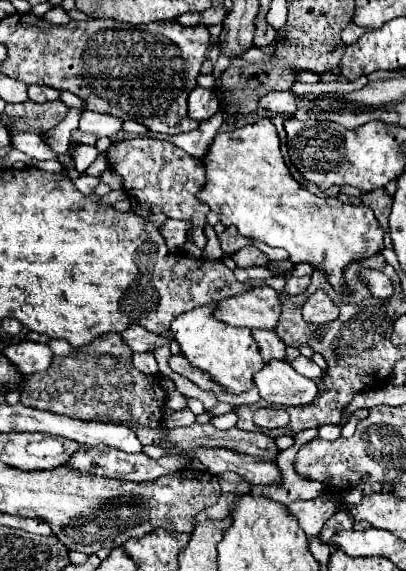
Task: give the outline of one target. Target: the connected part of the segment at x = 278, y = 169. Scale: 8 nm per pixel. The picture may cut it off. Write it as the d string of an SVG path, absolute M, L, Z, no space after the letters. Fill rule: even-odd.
M269 116L233 132L219 132L201 162L207 182L197 196L219 214L225 226L237 226L245 238L285 248L295 264L309 262L317 270L325 270L339 294L345 290L343 270L355 260L377 256L379 248L383 248L383 230L369 208L363 204L343 204L331 196L315 196L293 180L283 162L277 130Z

